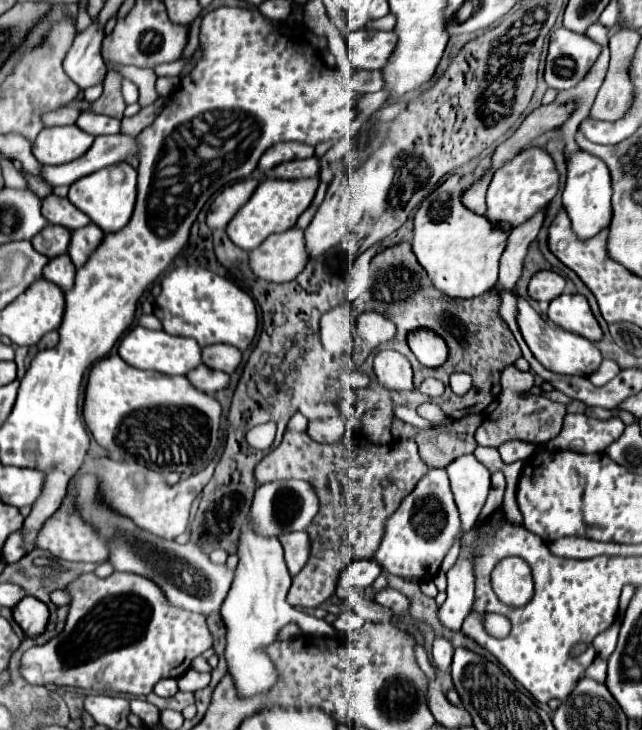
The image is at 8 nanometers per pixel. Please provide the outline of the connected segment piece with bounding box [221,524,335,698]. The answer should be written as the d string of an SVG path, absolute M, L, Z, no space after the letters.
M251 526L243 530L243 540L239 542L239 564L235 582L221 606L221 616L227 628L227 644L225 644L225 660L229 668L229 676L233 678L235 690L239 698L249 698L257 694L265 694L279 684L279 672L265 652L265 648L277 640L279 630L287 624L297 624L305 634L321 634L331 636L335 628L325 620L305 614L303 610L291 606L287 602L287 592L291 586L291 576L287 572L283 560L283 548L277 538L257 538L251 534Z

